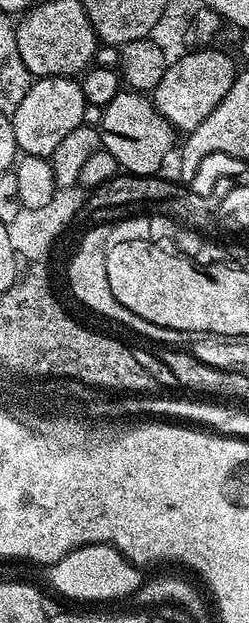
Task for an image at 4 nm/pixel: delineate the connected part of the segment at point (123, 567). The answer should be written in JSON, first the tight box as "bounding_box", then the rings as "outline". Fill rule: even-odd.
{"bounding_box":[50,544,145,600],"outline":[[[91,544],[70,552],[50,567],[51,582],[61,594],[75,600],[117,600],[132,597],[145,580],[140,567],[133,564],[115,548]]]}

